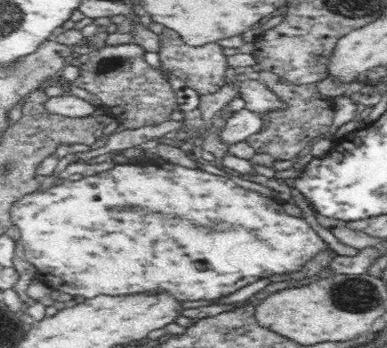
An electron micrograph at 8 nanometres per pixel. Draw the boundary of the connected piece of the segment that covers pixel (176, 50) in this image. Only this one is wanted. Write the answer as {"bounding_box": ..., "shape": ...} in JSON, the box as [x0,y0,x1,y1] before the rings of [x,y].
{"bounding_box":[155,30,228,96],"shape":[[[164,30],[158,34],[160,50],[157,52],[161,59],[168,65],[162,70],[155,67],[163,77],[169,80],[169,76],[182,80],[187,88],[195,90],[198,96],[213,94],[225,84],[225,70],[228,59],[223,54],[223,48],[219,43],[209,43],[201,47],[187,45],[173,30]]]}

